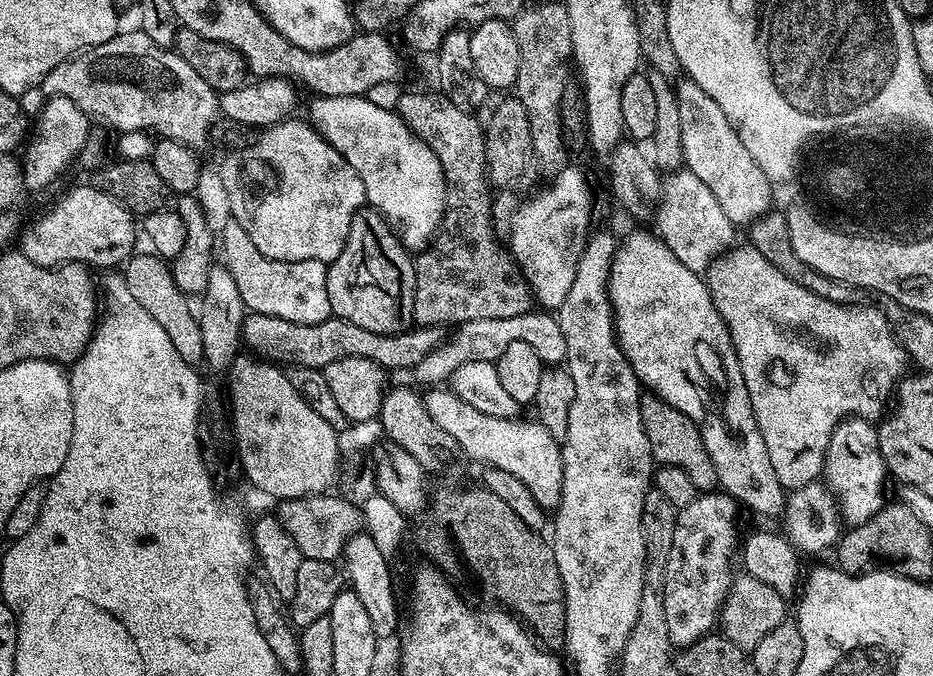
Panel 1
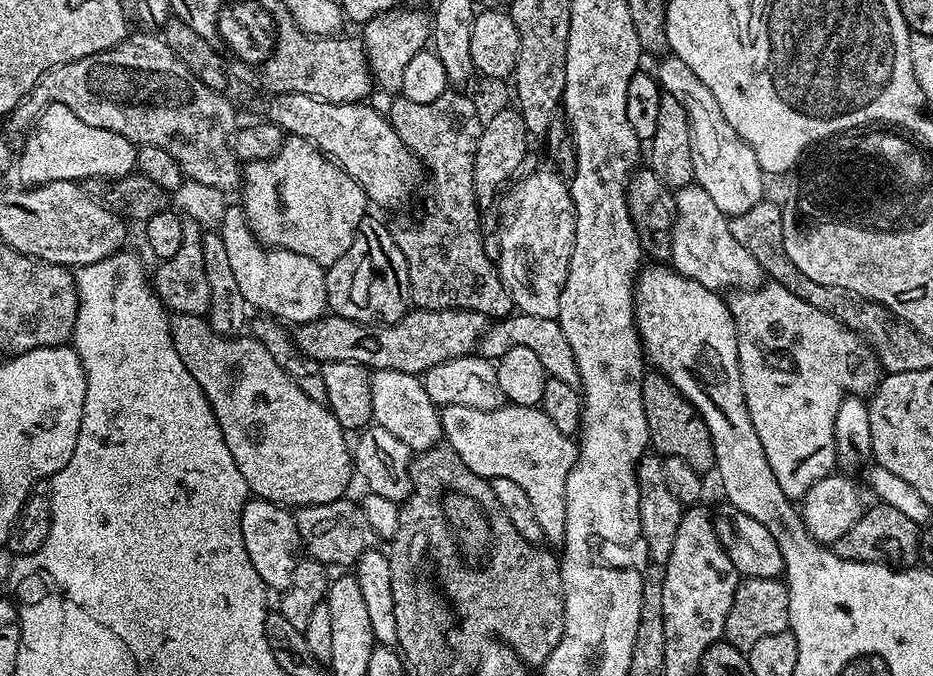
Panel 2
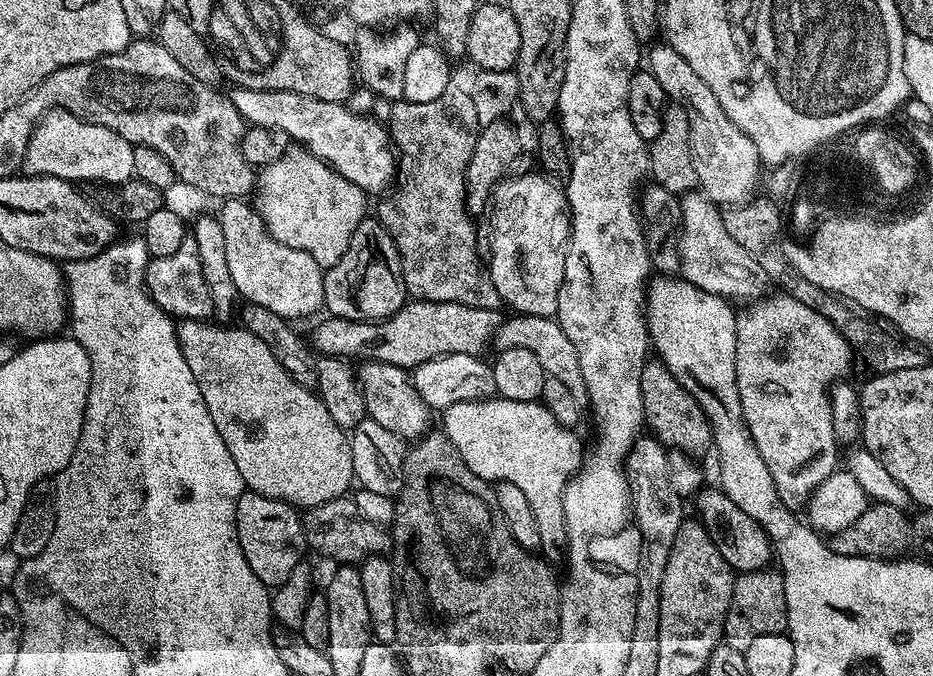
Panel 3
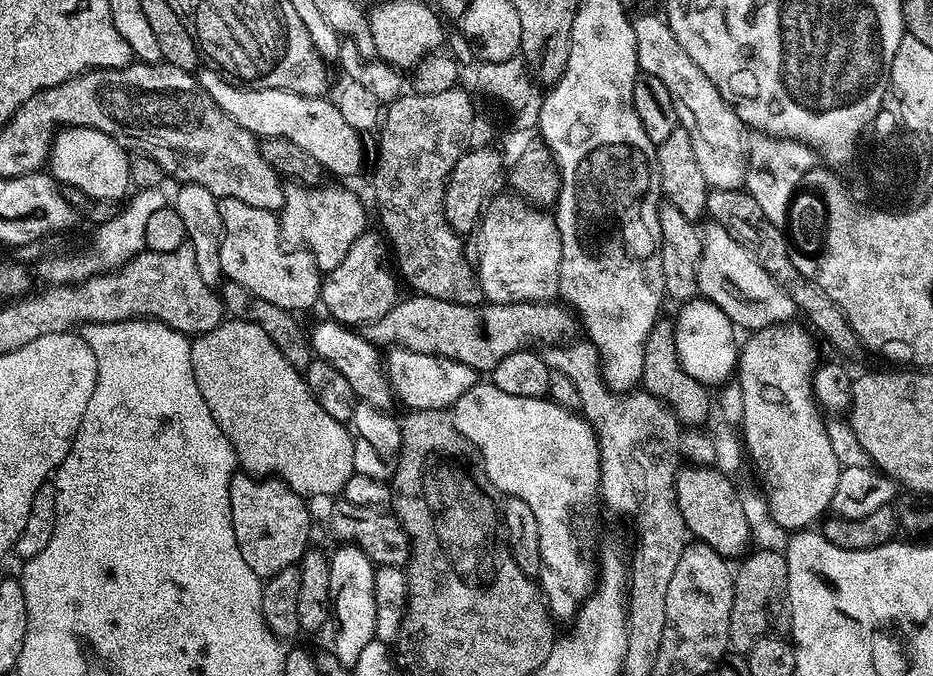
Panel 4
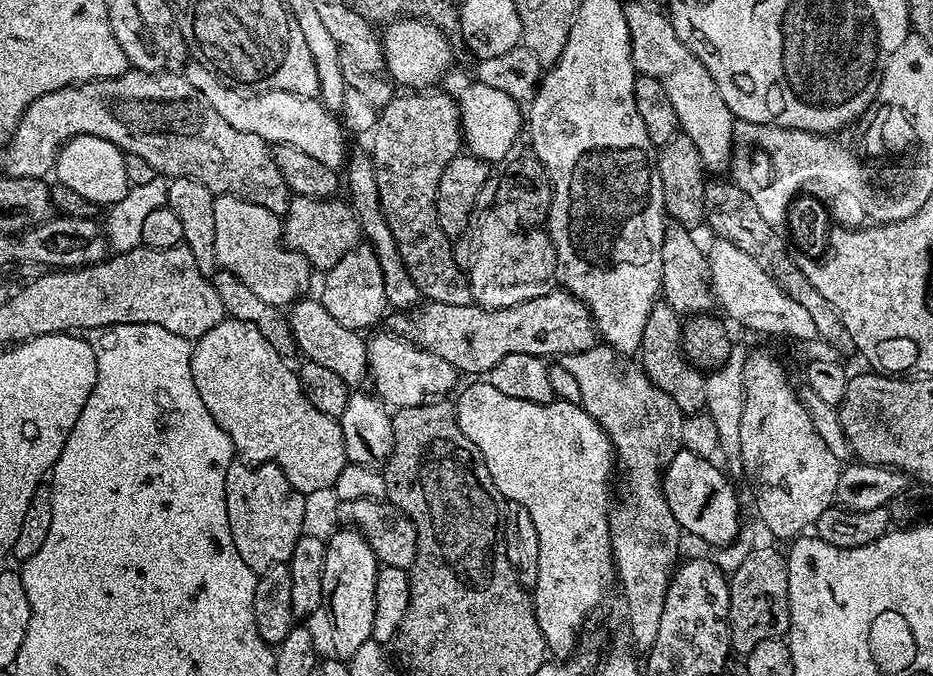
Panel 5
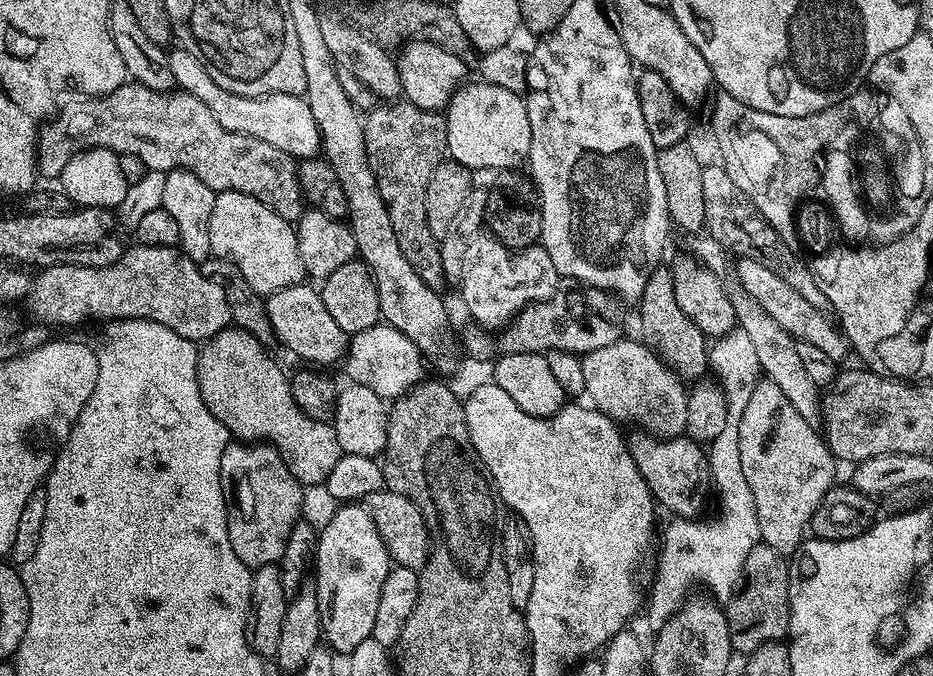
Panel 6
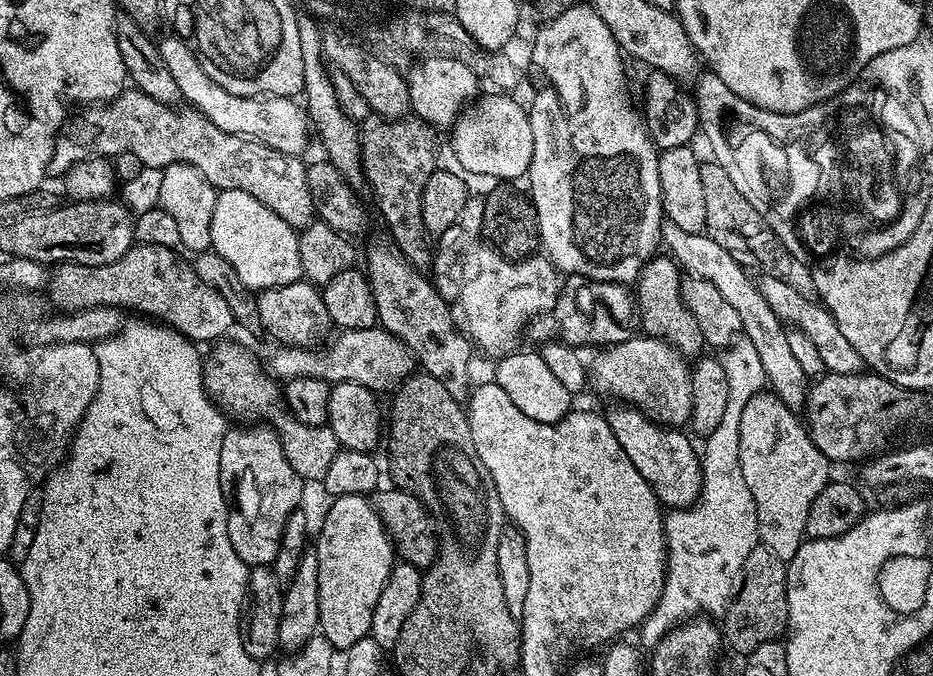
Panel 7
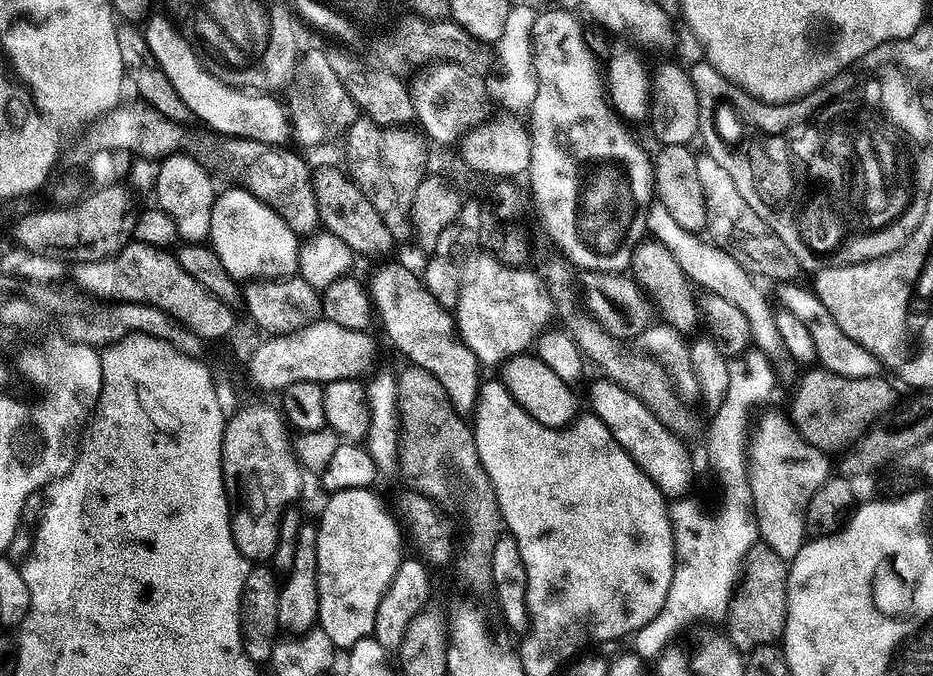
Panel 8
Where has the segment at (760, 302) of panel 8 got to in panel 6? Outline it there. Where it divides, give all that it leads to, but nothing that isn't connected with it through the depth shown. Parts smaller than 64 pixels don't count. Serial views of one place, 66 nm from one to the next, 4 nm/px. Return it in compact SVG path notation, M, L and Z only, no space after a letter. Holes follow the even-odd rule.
M735 295L732 305L735 308L737 325L747 334L750 343L756 348L759 369L767 379L774 381L786 398L790 399L790 404L794 406L802 418L806 419L808 425L819 427L823 423L822 390L815 382L811 381L810 374L803 367L802 358L798 355L799 341L770 318L762 307L748 295Z

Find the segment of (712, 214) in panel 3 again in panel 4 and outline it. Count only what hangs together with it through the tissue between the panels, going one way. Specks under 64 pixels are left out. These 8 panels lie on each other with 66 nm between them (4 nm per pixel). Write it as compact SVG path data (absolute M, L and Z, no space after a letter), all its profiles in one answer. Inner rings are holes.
M713 220L708 224L702 230L703 252L696 271L699 295L714 302L742 330L748 328L747 331L753 332L766 325L789 323L796 314L793 299L721 224Z

